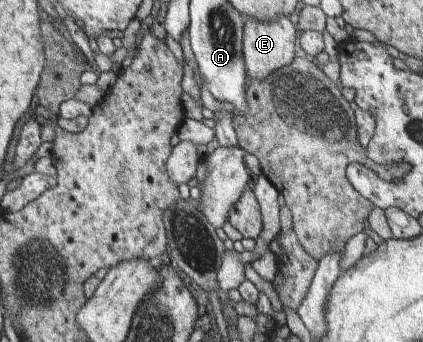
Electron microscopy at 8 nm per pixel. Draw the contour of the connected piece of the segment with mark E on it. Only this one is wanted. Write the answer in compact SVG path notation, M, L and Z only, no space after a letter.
M279 17L274 21L258 21L247 19L244 21L242 34L242 53L246 68L247 80L263 80L278 71L286 64L291 64L295 56L295 30L297 26L291 23L289 17Z

